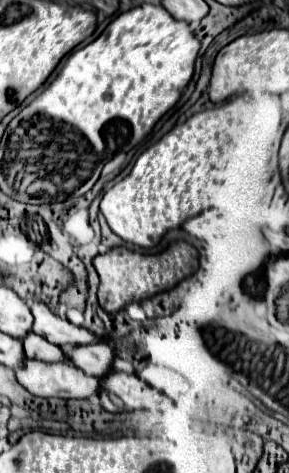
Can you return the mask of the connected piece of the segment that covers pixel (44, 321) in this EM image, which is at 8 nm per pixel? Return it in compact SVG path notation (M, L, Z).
M33 302L31 312L35 316L33 332L47 338L51 344L57 344L63 348L69 344L83 346L83 344L97 344L99 342L99 336L95 336L91 330L81 328L69 320L61 320L45 304Z

